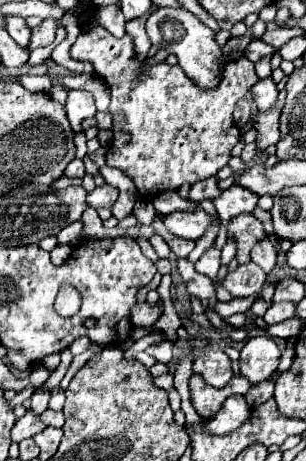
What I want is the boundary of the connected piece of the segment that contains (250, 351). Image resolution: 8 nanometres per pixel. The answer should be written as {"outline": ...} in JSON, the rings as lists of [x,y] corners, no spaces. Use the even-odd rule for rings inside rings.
{"outline":[[[269,336],[249,338],[241,350],[241,376],[259,384],[267,380],[279,366],[281,350]]]}

